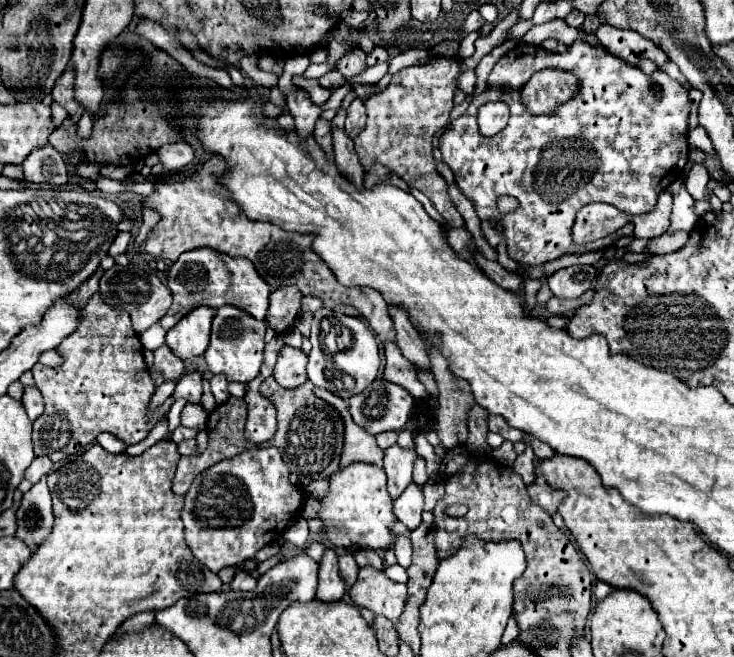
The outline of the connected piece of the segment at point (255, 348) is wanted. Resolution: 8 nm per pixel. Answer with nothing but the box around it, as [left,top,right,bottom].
[204,305,266,383]

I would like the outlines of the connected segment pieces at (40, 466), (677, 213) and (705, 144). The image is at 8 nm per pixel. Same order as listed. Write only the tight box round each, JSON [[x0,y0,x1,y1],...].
[[26,457,52,485],[668,187,696,233],[688,125,716,157]]

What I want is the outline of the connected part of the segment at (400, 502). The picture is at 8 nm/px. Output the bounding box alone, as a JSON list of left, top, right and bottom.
[394,483,424,529]

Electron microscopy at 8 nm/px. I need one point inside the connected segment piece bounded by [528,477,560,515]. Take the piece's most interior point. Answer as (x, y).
(540, 492)

